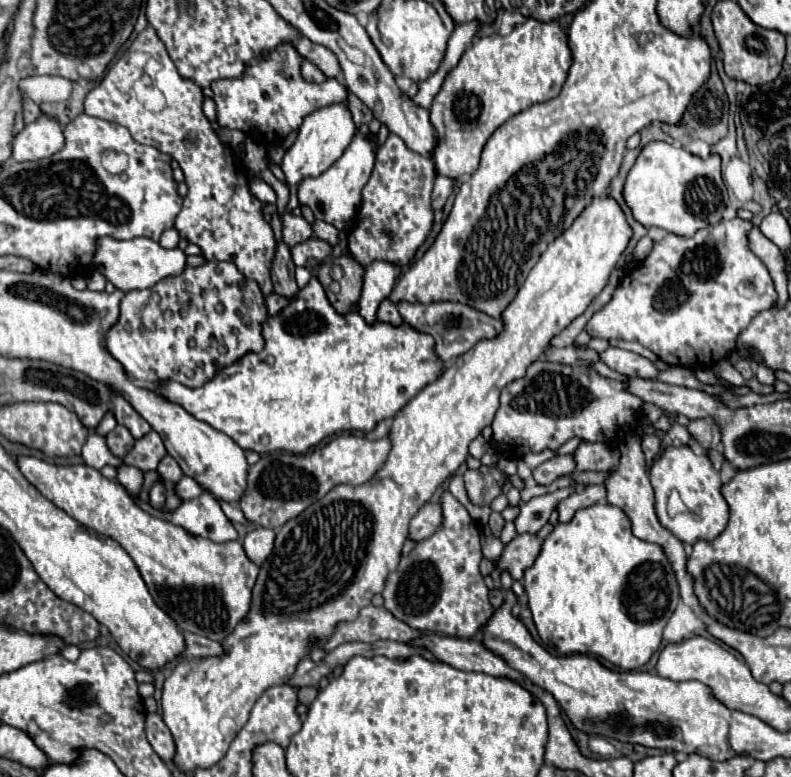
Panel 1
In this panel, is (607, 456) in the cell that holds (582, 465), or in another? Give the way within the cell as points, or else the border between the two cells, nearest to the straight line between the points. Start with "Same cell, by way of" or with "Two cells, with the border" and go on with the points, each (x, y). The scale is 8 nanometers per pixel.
Same cell, by way of (597, 456)

